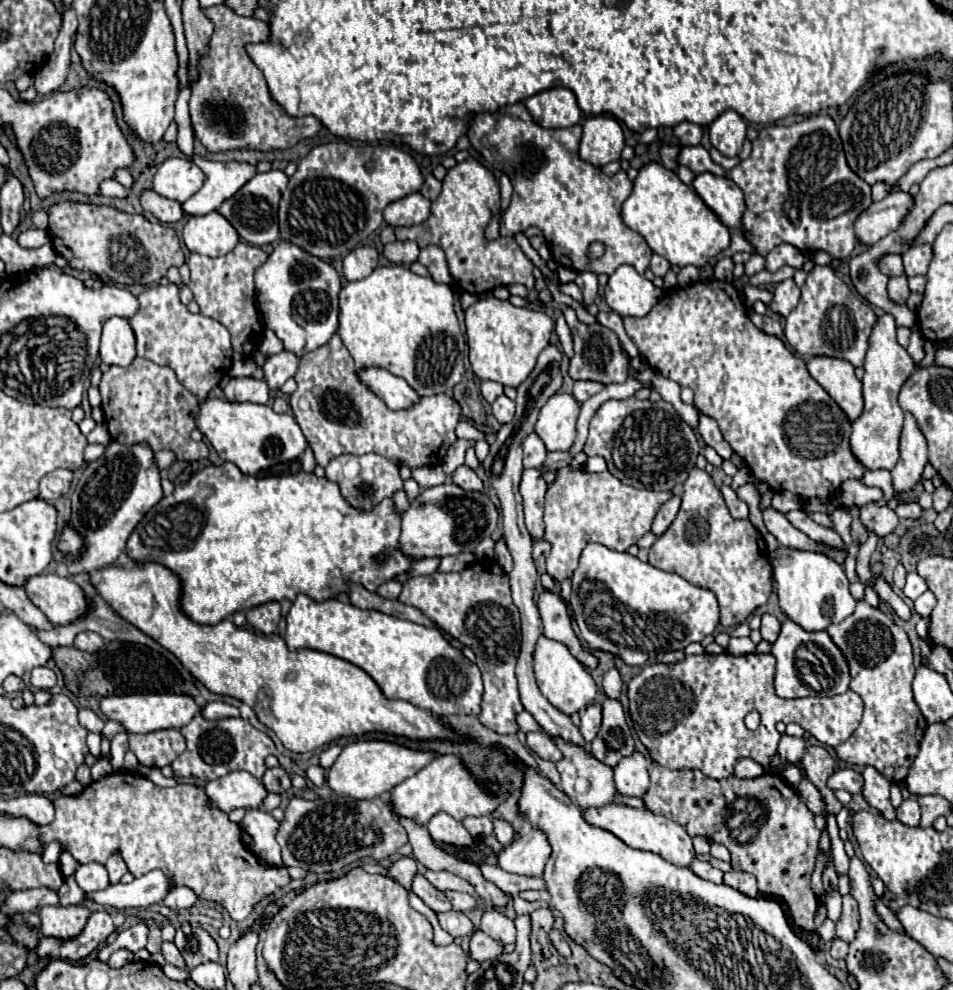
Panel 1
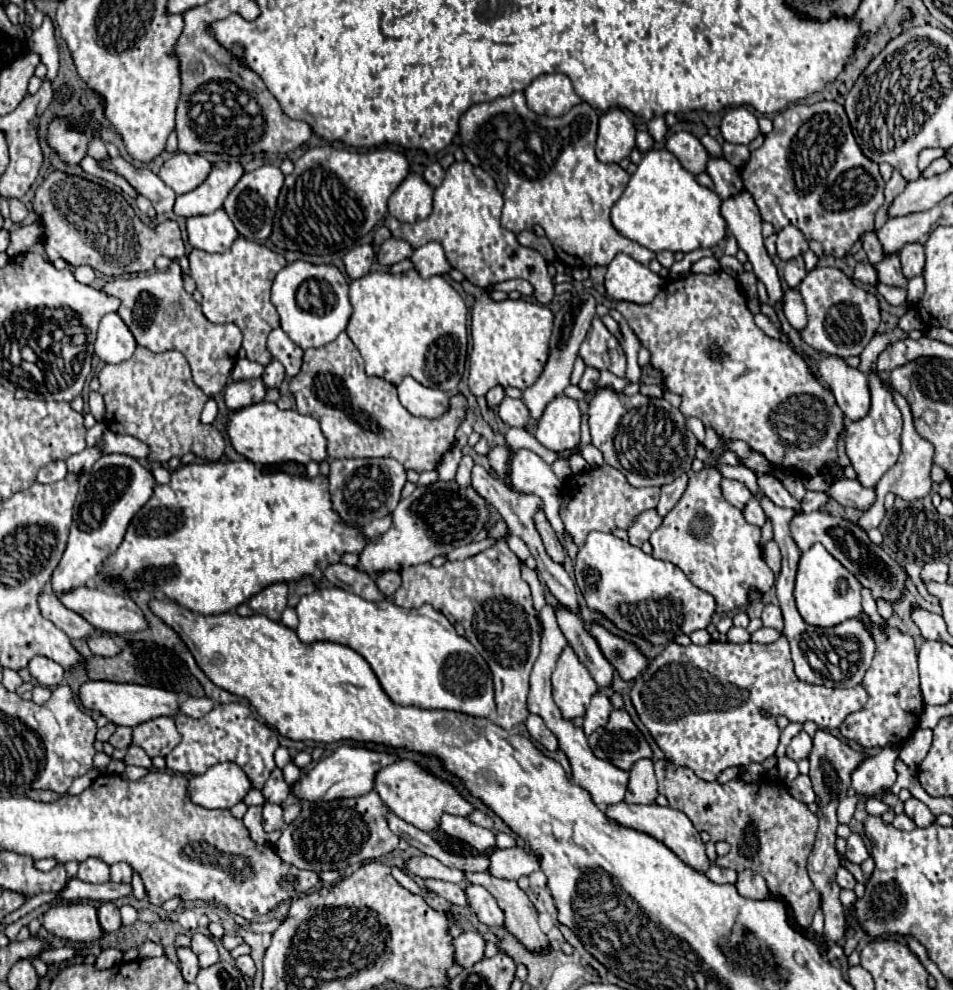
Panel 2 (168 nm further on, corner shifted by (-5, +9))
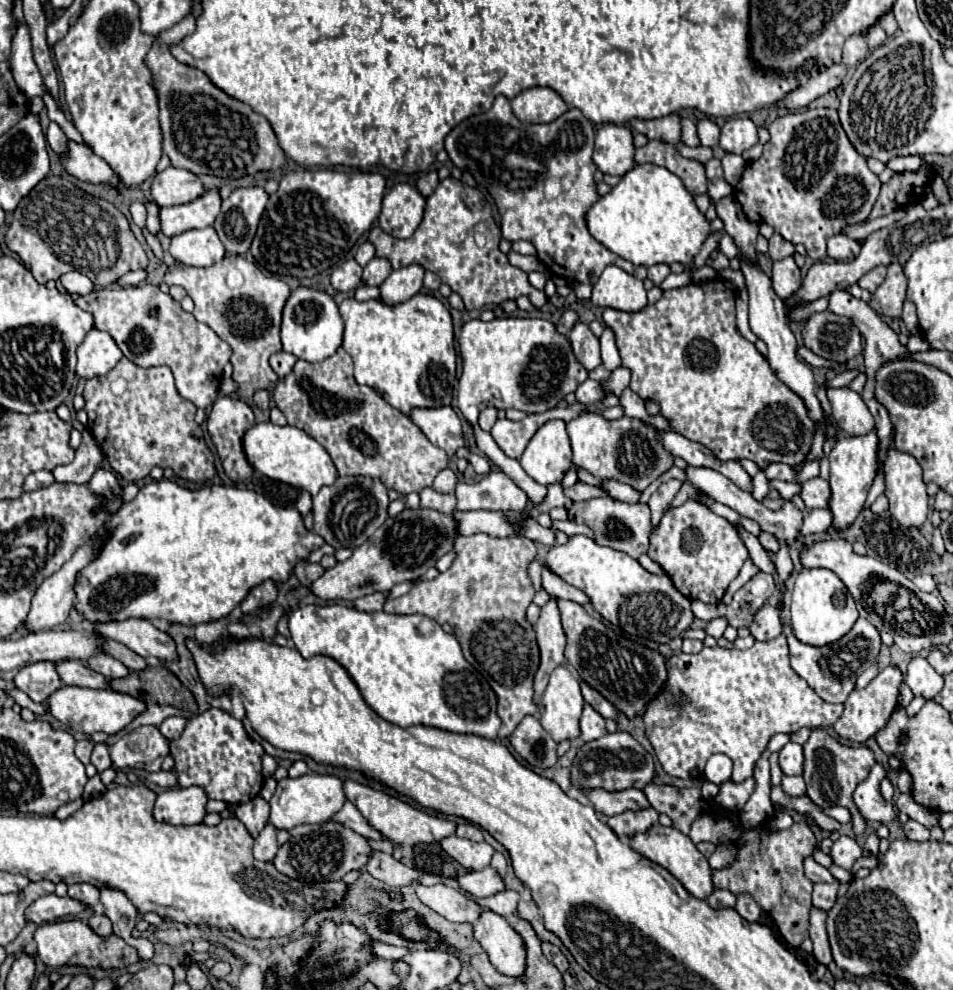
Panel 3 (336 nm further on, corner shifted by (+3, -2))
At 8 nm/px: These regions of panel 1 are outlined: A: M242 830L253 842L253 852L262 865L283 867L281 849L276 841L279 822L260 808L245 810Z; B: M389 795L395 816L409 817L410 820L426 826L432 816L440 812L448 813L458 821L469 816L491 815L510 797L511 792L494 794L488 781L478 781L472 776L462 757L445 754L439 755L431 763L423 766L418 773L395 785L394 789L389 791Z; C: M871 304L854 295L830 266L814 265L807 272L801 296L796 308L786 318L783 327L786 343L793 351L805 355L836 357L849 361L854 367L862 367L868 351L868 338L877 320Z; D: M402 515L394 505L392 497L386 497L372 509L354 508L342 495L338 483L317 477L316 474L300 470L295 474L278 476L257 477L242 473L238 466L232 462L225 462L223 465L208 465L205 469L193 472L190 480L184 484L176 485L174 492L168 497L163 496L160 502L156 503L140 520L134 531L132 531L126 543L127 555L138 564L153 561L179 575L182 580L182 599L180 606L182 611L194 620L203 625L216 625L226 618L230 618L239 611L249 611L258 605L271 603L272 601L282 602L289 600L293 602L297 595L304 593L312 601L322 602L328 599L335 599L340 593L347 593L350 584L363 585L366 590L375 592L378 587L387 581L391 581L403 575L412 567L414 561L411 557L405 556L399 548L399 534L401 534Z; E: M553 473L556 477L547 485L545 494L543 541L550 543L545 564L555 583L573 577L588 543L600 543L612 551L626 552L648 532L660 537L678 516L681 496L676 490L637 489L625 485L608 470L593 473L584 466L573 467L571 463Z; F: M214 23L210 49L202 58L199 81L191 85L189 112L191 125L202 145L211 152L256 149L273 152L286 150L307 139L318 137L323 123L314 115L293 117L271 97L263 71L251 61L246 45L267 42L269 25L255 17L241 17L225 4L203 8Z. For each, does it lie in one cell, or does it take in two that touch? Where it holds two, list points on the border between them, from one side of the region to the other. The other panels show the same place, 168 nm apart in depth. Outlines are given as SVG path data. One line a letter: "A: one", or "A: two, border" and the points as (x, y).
A: one
B: one
C: one
D: one
E: two, border (676, 491), (655, 513), (655, 517), (651, 522), (651, 531)
F: one

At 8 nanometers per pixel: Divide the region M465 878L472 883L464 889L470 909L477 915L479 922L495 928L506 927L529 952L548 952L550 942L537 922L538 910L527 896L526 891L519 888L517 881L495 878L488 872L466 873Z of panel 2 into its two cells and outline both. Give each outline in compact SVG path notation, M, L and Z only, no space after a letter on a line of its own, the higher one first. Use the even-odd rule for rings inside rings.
M488 872L466 873L465 878L466 880L470 880L472 885L483 886L483 888L487 889L487 891L493 895L493 898L497 900L497 904L499 904L505 914L506 929L509 930L529 952L548 952L550 942L549 939L547 939L547 935L541 931L539 923L537 922L539 917L539 914L537 914L538 910L529 899L529 896L527 896L526 891L519 888L517 881L495 878L495 876L491 876Z
M483 886L464 887L470 909L477 915L479 922L495 928L505 928L505 914L493 895Z

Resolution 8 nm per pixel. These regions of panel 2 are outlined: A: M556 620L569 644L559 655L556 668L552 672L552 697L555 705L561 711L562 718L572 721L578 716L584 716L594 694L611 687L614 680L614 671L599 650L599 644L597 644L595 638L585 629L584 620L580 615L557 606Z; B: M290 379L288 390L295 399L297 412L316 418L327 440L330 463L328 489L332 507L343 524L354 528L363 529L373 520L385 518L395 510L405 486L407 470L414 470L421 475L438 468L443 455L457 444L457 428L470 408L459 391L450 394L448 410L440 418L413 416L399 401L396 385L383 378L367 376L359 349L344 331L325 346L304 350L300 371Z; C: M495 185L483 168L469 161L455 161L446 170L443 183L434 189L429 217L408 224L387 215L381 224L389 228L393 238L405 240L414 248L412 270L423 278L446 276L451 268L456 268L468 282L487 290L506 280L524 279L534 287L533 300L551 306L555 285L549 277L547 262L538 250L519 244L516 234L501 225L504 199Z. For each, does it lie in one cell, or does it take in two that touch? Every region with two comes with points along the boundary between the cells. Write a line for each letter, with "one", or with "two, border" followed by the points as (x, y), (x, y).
A: two, border (568, 645), (588, 671), (599, 691)
B: two, border (329, 460), (353, 457), (390, 457), (395, 459), (406, 470)
C: two, border (414, 249), (425, 243), (436, 241), (442, 248), (446, 261), (452, 267)

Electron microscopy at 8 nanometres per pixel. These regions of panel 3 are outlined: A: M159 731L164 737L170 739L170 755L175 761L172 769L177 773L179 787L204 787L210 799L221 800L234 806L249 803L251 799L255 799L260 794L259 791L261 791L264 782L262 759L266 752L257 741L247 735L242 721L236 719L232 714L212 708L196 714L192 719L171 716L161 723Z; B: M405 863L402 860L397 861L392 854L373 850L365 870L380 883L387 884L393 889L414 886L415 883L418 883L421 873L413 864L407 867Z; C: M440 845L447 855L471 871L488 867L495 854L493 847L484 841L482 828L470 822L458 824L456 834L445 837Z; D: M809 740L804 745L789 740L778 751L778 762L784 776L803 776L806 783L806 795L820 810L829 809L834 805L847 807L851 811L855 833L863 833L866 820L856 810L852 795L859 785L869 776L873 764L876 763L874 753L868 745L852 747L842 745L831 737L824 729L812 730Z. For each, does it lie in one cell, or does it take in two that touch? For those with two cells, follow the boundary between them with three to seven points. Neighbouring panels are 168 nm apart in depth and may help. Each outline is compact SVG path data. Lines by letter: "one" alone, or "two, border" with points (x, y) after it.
A: two, border (188, 719), (180, 735), (170, 741)
B: one
C: two, border (456, 835), (475, 841), (483, 840)
D: two, border (802, 746), (803, 761), (802, 775)

